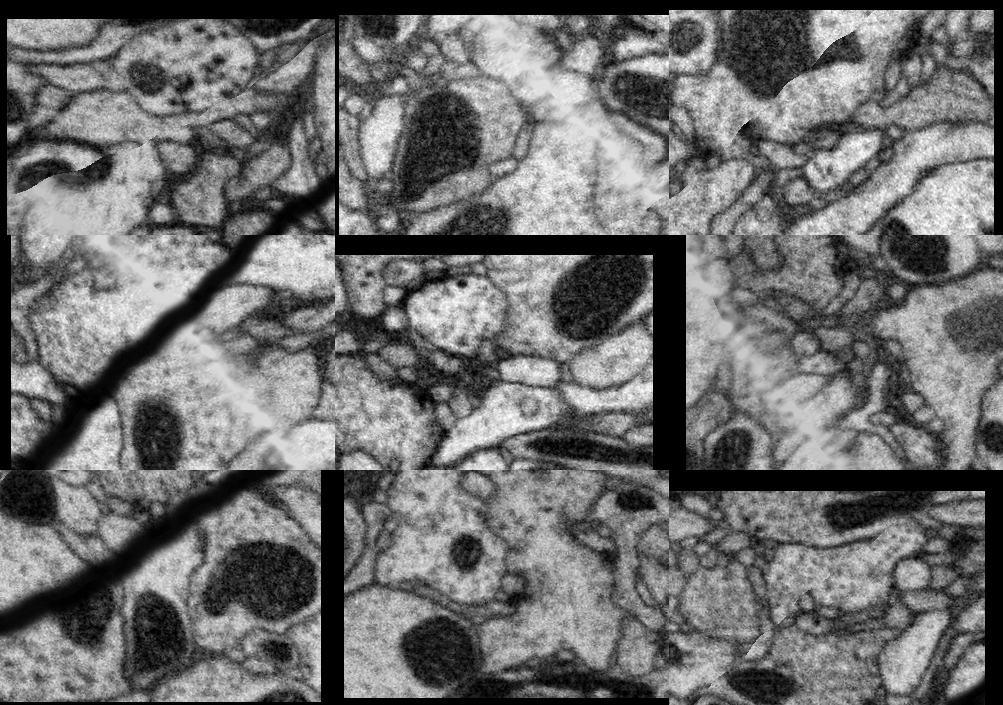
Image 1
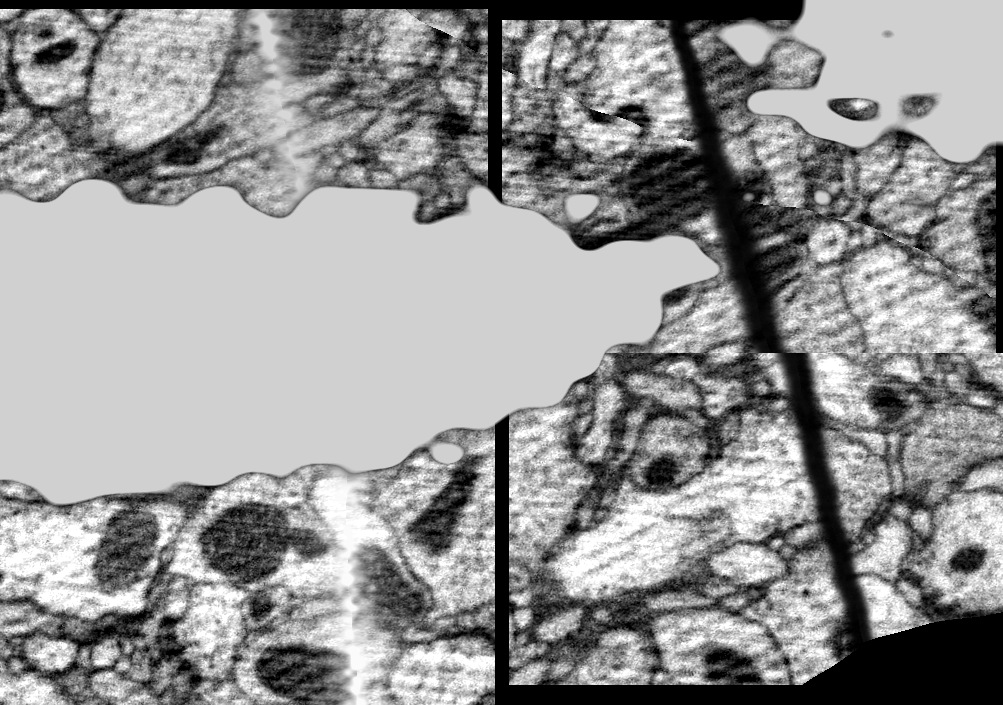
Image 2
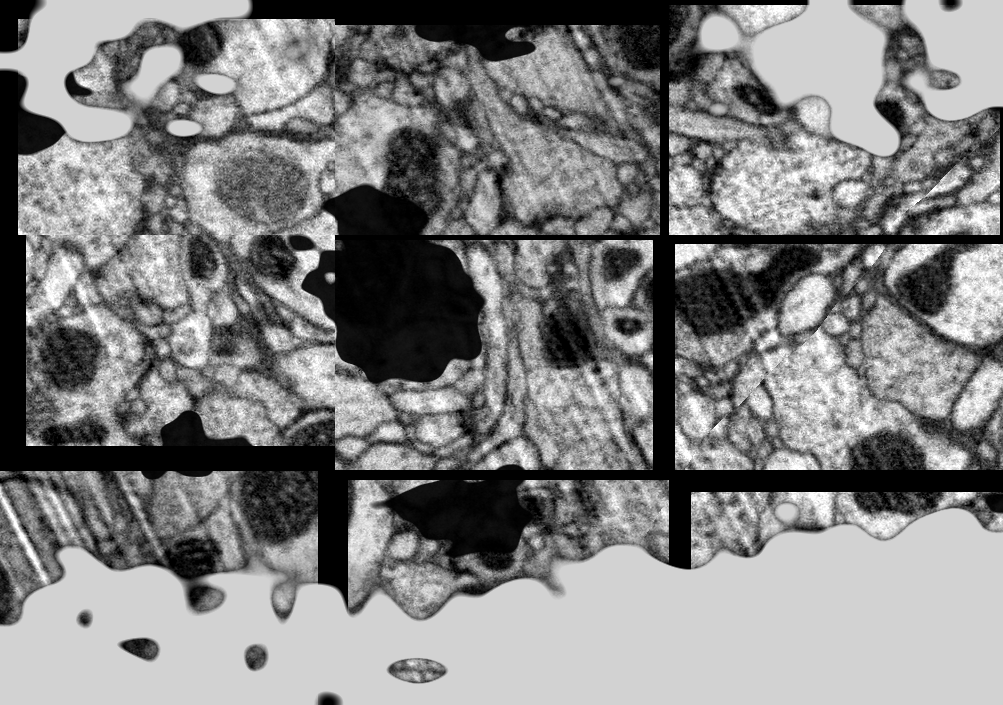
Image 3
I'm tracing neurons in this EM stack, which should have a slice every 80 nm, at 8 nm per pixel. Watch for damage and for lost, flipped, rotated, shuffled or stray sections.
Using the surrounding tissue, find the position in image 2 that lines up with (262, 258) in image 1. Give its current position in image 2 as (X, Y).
(668, 526)

